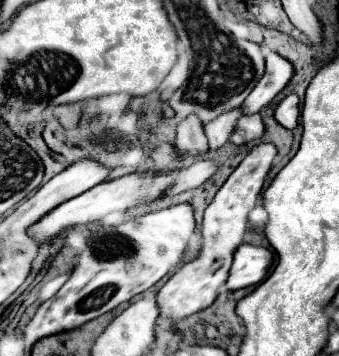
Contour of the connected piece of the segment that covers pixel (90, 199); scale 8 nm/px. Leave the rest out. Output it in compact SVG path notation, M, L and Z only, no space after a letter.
M197 160L193 166L189 166L185 170L179 170L179 172L169 172L169 174L151 174L151 172L129 174L129 176L123 176L123 178L117 178L117 180L103 182L103 184L95 186L93 190L87 190L87 192L59 204L57 208L53 208L53 212L47 212L37 224L33 224L27 230L27 236L33 238L39 246L45 246L53 238L57 238L61 232L65 232L65 230L69 230L73 226L79 226L79 224L93 222L93 218L95 218L93 214L105 216L109 212L123 212L123 210L139 206L139 204L149 204L153 200L161 198L161 196L175 196L179 192L193 190L193 188L201 186L205 180L209 180L215 174L215 170L217 170L215 162Z

